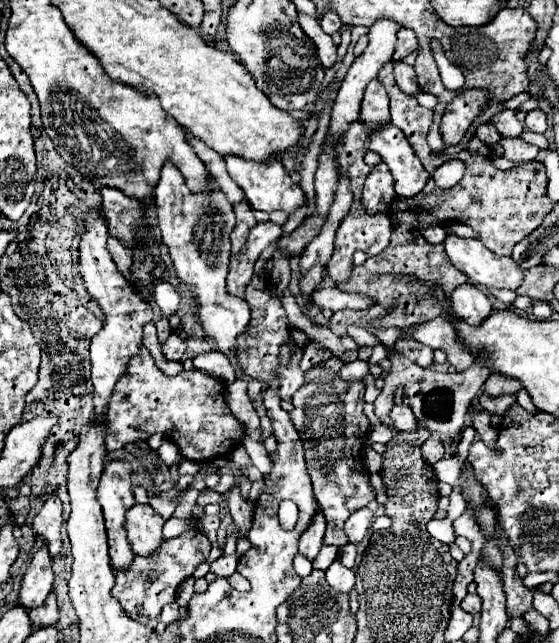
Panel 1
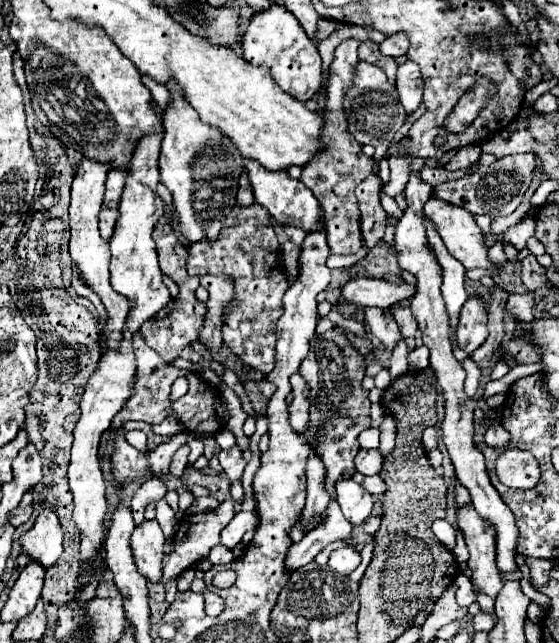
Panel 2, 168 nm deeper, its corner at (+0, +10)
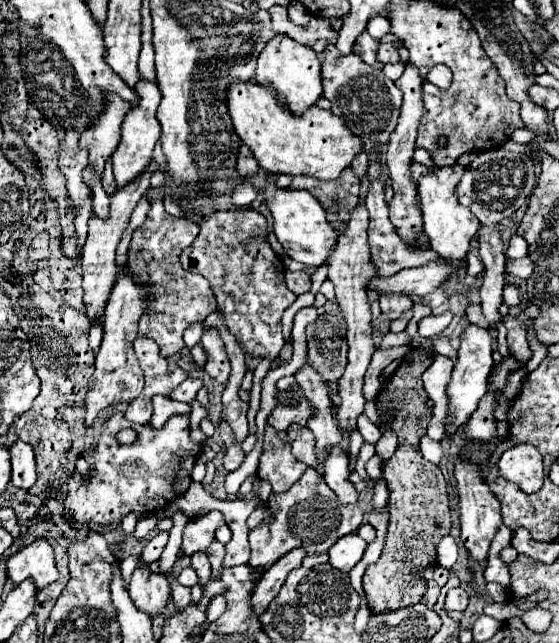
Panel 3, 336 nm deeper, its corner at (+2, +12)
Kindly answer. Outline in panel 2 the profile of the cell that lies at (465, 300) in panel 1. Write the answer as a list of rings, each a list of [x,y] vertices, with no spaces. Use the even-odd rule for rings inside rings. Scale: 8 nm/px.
[[[469,298],[461,308],[455,340],[457,346],[469,356],[487,340],[487,310],[479,298]]]

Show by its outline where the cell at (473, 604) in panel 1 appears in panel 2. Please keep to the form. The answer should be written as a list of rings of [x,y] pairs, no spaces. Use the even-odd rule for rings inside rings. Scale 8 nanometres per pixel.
[[[459,574],[455,582],[459,584],[459,590],[457,590],[457,594],[455,594],[457,604],[459,604],[459,606],[469,606],[469,604],[473,604],[473,602],[475,602],[475,594],[473,594],[471,580],[469,580],[465,574]]]

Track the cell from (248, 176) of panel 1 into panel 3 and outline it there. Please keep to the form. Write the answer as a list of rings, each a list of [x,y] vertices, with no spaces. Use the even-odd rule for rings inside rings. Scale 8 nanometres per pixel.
[[[267,176],[267,184],[265,184],[265,202],[267,208],[273,216],[273,232],[277,236],[277,240],[283,244],[285,252],[305,264],[305,266],[321,266],[327,262],[329,252],[333,248],[333,244],[337,242],[337,232],[333,232],[333,228],[327,224],[325,220],[325,212],[319,204],[317,198],[313,198],[309,192],[305,190],[291,190],[291,188],[279,188],[273,176]]]

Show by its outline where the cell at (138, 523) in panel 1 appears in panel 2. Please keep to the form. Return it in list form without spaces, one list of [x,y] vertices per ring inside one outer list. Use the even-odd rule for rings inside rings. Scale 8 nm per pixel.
[[[145,520],[141,526],[135,528],[135,532],[131,536],[135,566],[137,566],[139,574],[143,574],[143,578],[149,582],[161,582],[163,544],[165,544],[165,536],[163,536],[157,520]]]

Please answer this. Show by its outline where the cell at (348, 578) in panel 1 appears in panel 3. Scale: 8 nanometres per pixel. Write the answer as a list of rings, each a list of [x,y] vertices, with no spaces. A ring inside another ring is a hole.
[[[347,534],[329,548],[329,564],[341,572],[349,572],[361,558],[367,542],[357,534]]]

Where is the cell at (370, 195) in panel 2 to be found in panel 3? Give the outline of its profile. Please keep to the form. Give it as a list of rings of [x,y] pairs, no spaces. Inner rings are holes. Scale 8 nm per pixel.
[[[363,202],[357,204],[357,208],[351,212],[351,220],[347,230],[337,238],[337,244],[327,260],[329,264],[329,274],[327,278],[335,286],[335,302],[343,312],[345,324],[347,324],[347,344],[349,344],[349,362],[345,368],[345,374],[339,378],[339,396],[341,396],[341,406],[337,408],[337,422],[343,430],[351,430],[357,424],[357,416],[363,412],[365,398],[361,394],[363,386],[363,376],[369,368],[371,356],[375,352],[373,344],[373,328],[371,328],[371,304],[365,292],[365,284],[377,276],[377,266],[371,262],[369,254],[369,242],[367,242],[367,226],[369,226],[369,212]]]

